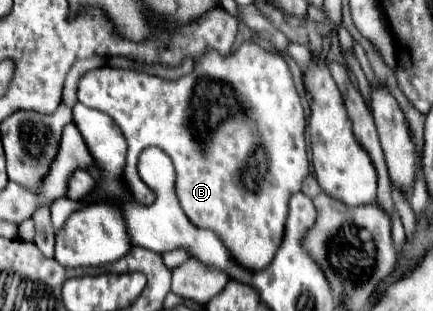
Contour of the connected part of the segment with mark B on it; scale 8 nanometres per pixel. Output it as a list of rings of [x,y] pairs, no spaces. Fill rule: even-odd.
[[[244,42],[228,56],[210,48],[196,58],[194,70],[178,80],[166,80],[132,68],[104,66],[86,72],[78,80],[76,96],[84,106],[108,114],[126,136],[128,156],[124,184],[138,204],[148,206],[154,202],[154,194],[140,180],[136,164],[144,148],[156,146],[166,152],[176,166],[176,194],[186,218],[198,228],[212,230],[242,268],[260,272],[272,262],[282,242],[288,200],[300,192],[302,178],[310,172],[304,140],[304,110],[292,74],[280,54],[266,52],[256,42]]]

